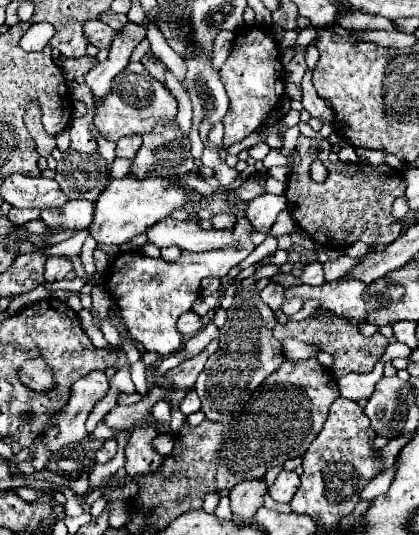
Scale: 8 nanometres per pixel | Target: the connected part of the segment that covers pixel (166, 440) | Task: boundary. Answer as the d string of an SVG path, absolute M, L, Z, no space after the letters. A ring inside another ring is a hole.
M160 434L152 441L152 446L161 455L169 455L173 450L174 436Z

